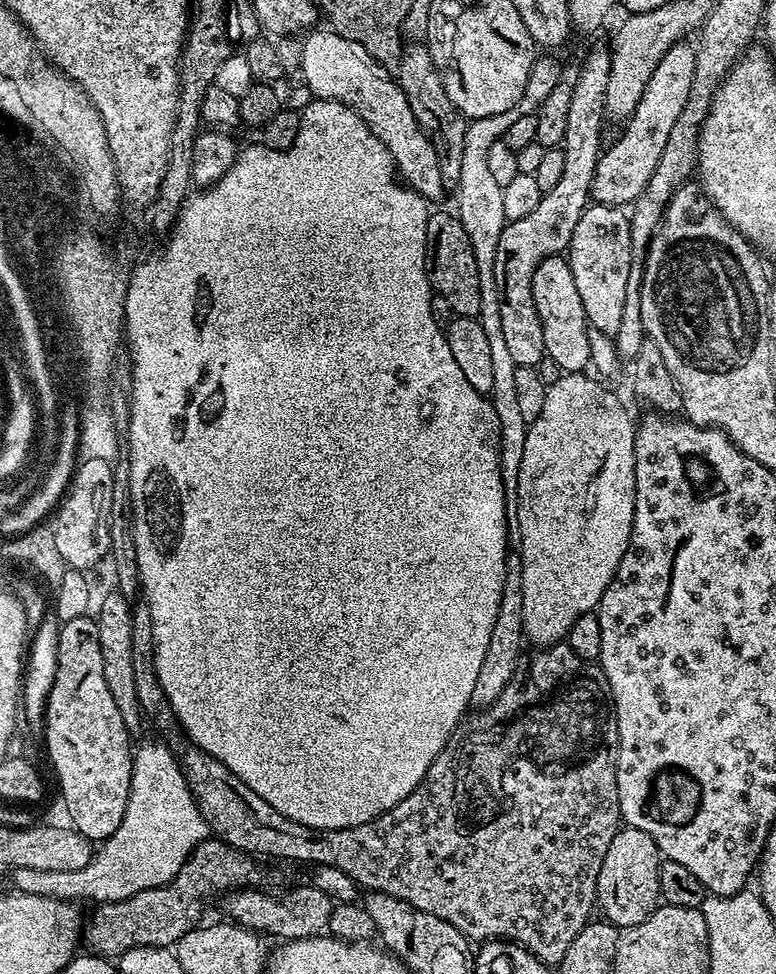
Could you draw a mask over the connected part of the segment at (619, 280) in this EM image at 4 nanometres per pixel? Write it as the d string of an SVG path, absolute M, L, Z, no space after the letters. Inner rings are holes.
M589 203L578 218L578 226L574 226L566 249L566 259L574 274L574 286L578 286L589 325L609 334L618 330L626 298L626 278L630 276L632 247L628 218L629 213L623 207Z

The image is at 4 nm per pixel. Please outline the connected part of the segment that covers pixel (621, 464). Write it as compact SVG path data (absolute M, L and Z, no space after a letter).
M570 372L558 378L558 382L554 385L546 387L546 402L542 402L542 414L538 414L538 418L534 418L534 422L528 426L528 433L526 434L526 447L522 450L522 466L518 466L518 514L514 518L514 528L520 531L520 545L518 551L520 553L520 569L522 570L522 622L524 623L524 634L529 641L532 640L536 646L547 646L550 644L559 644L565 639L570 630L570 626L574 626L574 622L578 622L578 618L582 618L582 614L593 611L599 605L602 594L606 590L606 586L610 586L610 582L614 578L614 574L618 570L618 566L622 562L622 554L626 554L626 546L630 542L630 534L634 526L634 498L636 491L634 490L634 442L636 441L636 430L638 427L637 421L632 421L630 413L624 409L624 404L607 388L607 383L601 382L599 379L593 378L591 380L588 374L584 372Z

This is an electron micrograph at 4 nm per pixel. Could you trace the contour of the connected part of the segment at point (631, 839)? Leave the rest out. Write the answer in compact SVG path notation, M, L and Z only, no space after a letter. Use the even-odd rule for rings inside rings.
M621 827L614 834L614 842L610 842L610 850L606 850L606 858L602 858L602 870L598 874L596 887L596 903L603 919L617 928L633 928L646 918L661 903L658 874L661 862L660 848L646 834L637 828Z

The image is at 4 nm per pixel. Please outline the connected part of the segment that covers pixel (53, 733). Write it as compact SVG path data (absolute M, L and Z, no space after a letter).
M91 615L63 621L58 638L57 673L49 692L46 723L42 738L48 743L48 756L60 783L60 796L68 811L71 827L81 836L93 842L110 839L114 830L122 826L122 814L126 814L126 802L130 798L130 778L134 744L128 741L130 730L114 702L114 694L106 687L102 671L102 646L98 646L98 626Z

